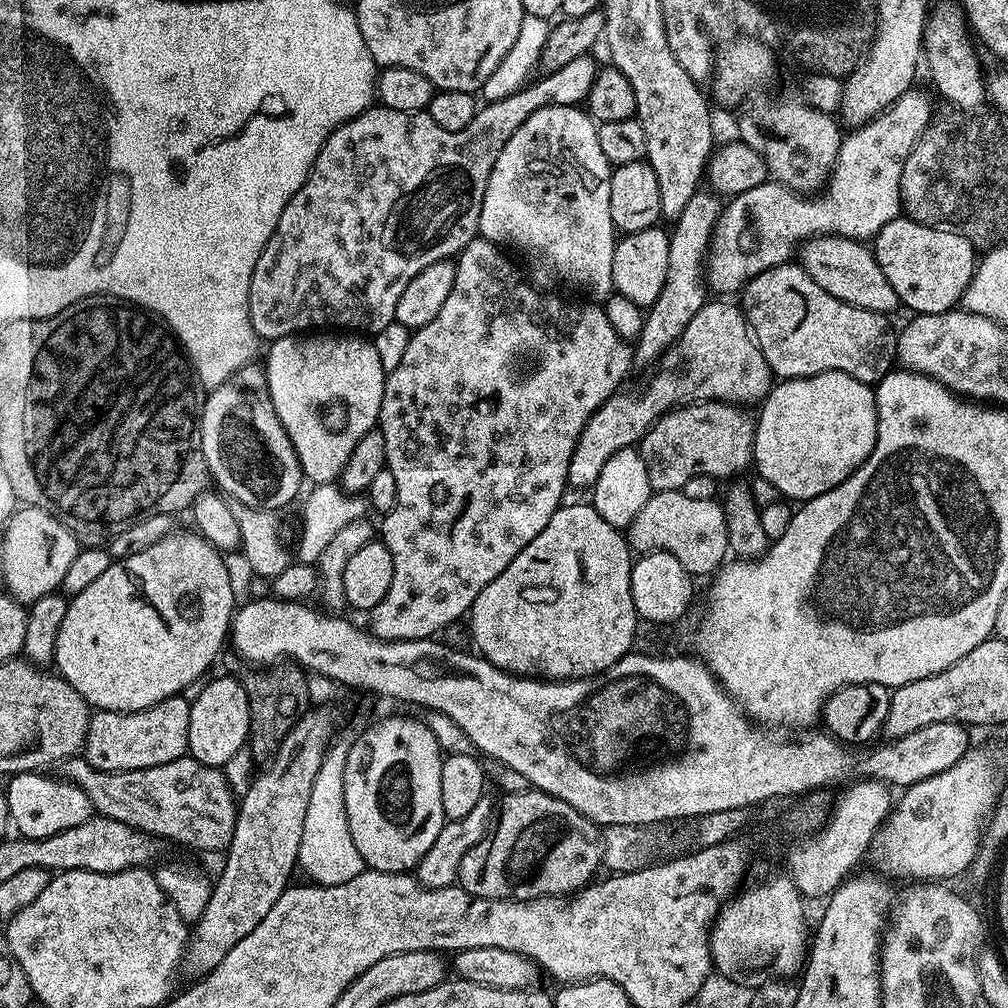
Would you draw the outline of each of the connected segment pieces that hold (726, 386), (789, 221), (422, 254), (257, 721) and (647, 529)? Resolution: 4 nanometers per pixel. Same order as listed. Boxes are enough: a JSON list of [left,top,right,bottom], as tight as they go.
[[568,299,774,489],[706,90,931,294],[248,99,514,342],[242,662,310,762],[626,491,729,577]]

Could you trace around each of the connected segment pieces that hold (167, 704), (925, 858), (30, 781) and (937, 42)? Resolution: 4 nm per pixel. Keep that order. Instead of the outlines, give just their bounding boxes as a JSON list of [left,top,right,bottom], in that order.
[[83,695,192,774],[866,747,995,882],[6,771,94,840],[922,5,985,106]]

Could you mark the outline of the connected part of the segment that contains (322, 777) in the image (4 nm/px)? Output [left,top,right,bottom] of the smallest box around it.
[298,766,365,886]

